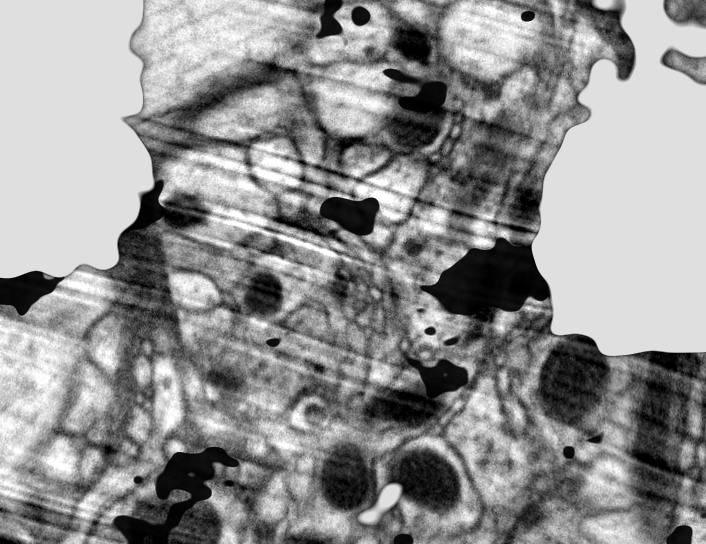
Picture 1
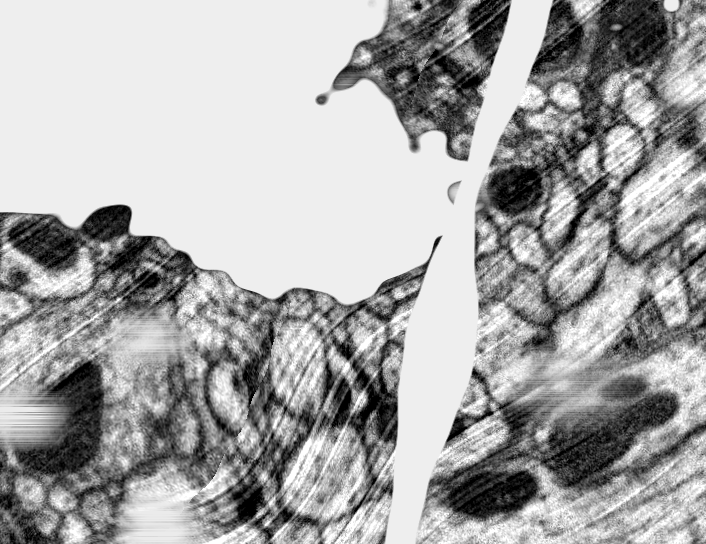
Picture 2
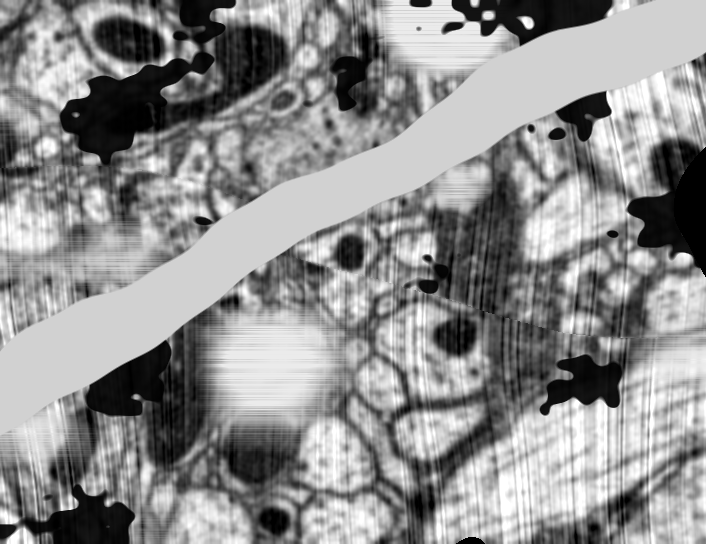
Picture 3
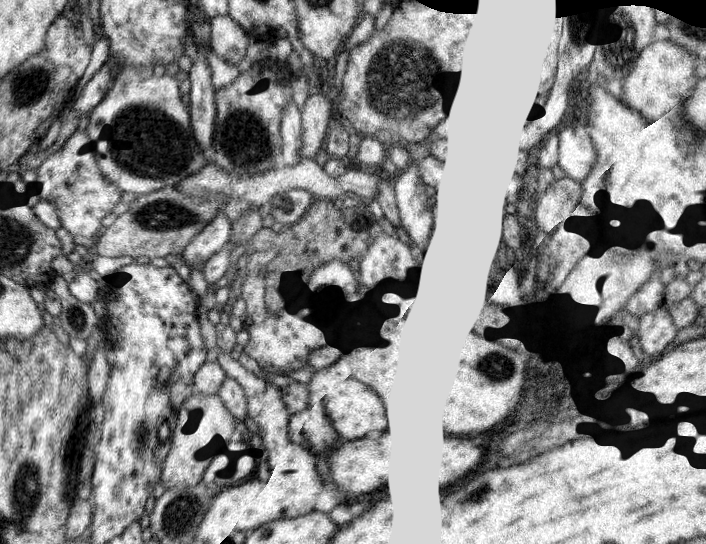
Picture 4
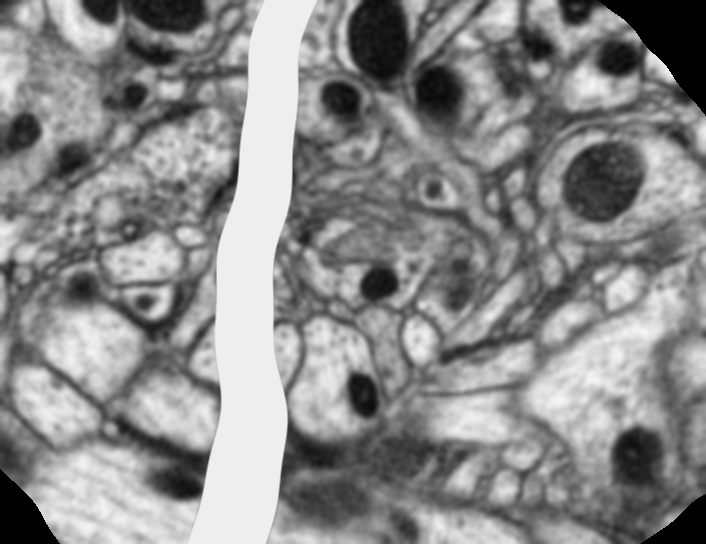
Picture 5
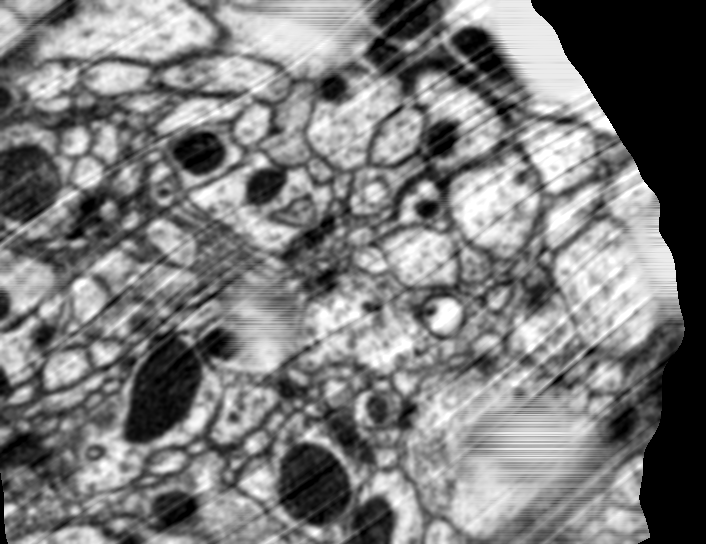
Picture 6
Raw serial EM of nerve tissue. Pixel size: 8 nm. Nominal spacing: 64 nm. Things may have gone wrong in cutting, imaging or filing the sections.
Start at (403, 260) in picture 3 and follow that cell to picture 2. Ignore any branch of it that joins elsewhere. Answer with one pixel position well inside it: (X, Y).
(525, 243)

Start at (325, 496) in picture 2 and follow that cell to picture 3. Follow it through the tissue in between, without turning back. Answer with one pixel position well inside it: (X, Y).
(331, 454)

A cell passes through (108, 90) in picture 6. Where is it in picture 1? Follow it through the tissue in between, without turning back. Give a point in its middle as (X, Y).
(90, 396)

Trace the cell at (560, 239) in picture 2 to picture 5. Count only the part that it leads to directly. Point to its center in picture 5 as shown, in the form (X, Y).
(508, 292)

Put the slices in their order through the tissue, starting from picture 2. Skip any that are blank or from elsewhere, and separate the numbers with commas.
2, 6, 5, 4, 1, 3

